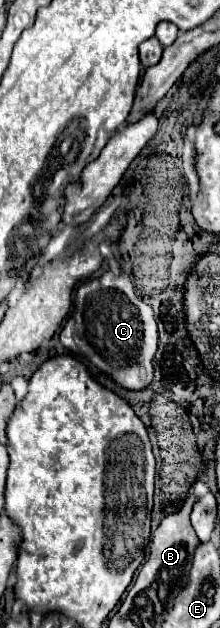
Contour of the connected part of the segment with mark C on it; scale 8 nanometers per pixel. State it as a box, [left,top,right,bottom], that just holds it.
[59,270,159,390]

